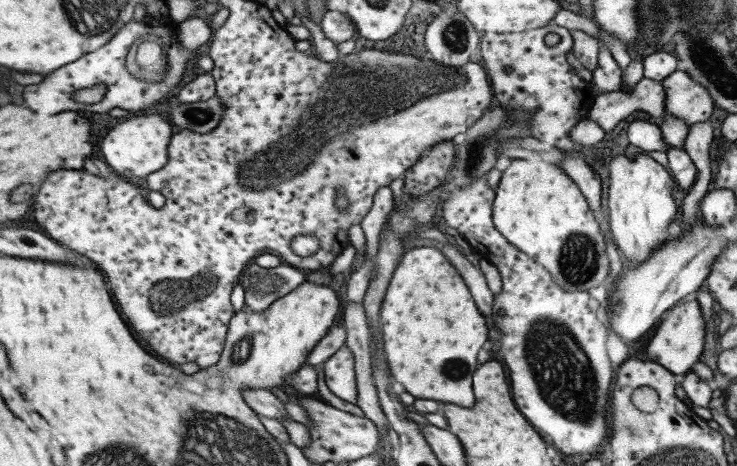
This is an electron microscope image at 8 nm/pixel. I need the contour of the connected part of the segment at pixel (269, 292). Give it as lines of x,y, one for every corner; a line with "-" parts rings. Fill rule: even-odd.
250,262
239,278
239,285
245,292
245,304
252,311
262,312
305,280
304,272
292,265
262,268

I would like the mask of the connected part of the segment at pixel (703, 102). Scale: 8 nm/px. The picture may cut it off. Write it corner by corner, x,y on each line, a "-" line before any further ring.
676,70
661,83
666,93
664,115
681,118
690,127
710,120
714,110
710,93
684,70

